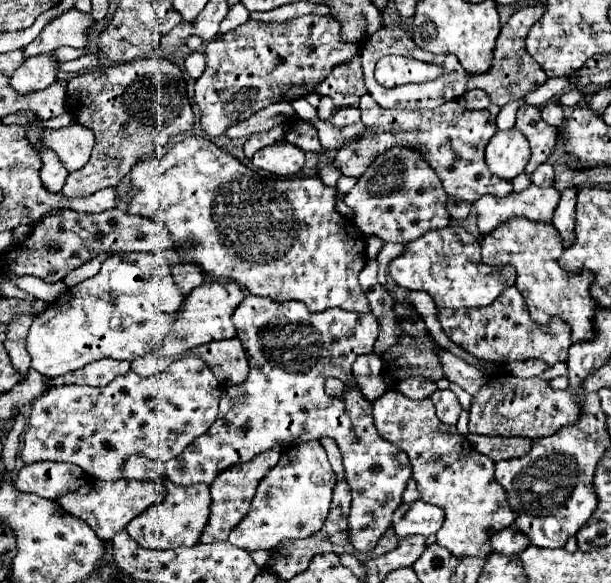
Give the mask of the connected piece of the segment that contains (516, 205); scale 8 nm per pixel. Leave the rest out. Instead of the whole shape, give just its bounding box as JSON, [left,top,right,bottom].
[475,185,561,237]

